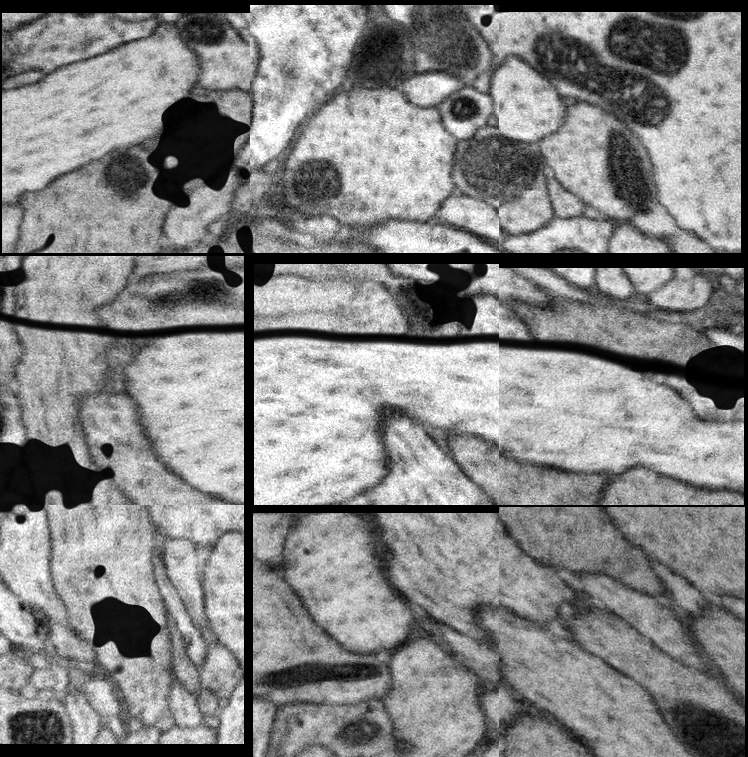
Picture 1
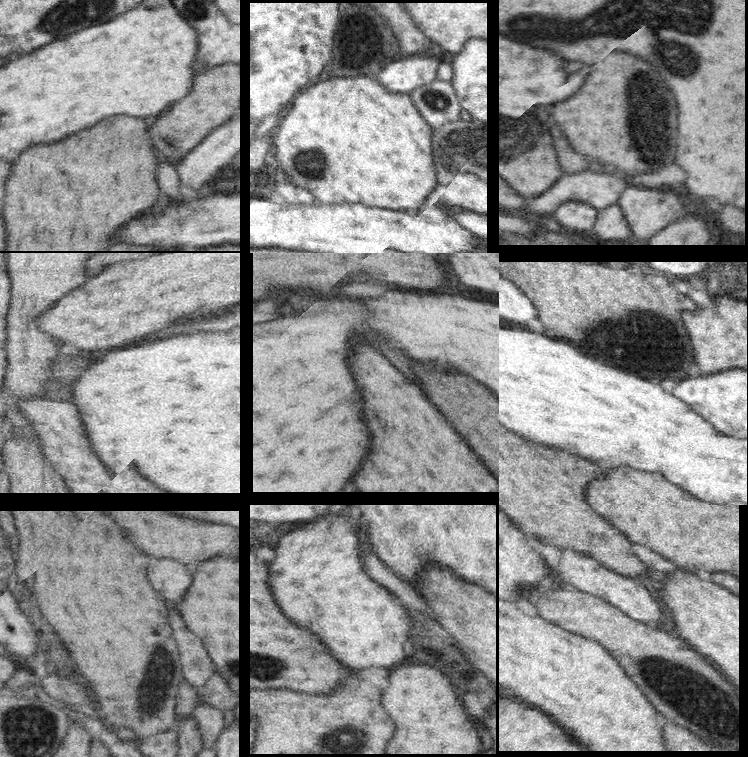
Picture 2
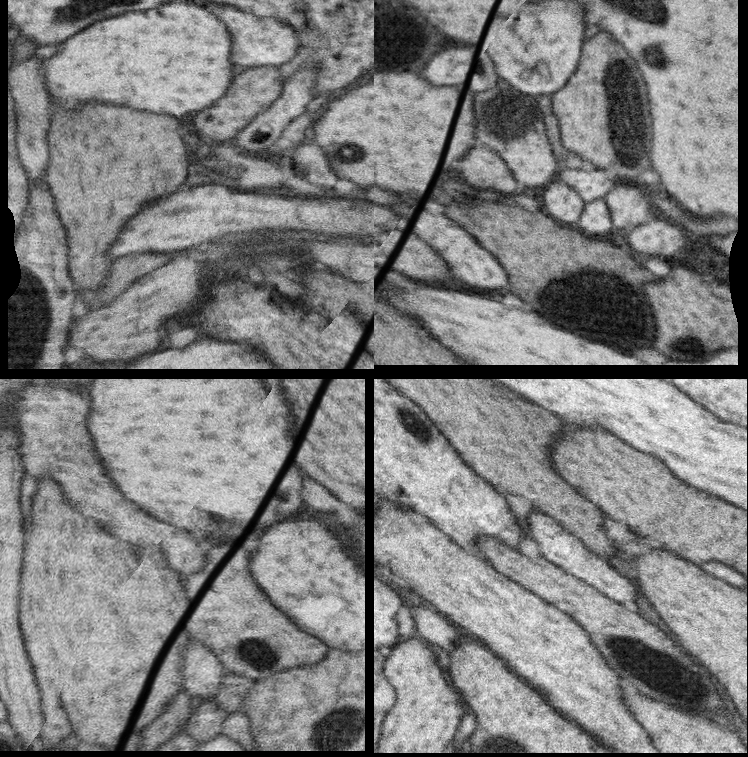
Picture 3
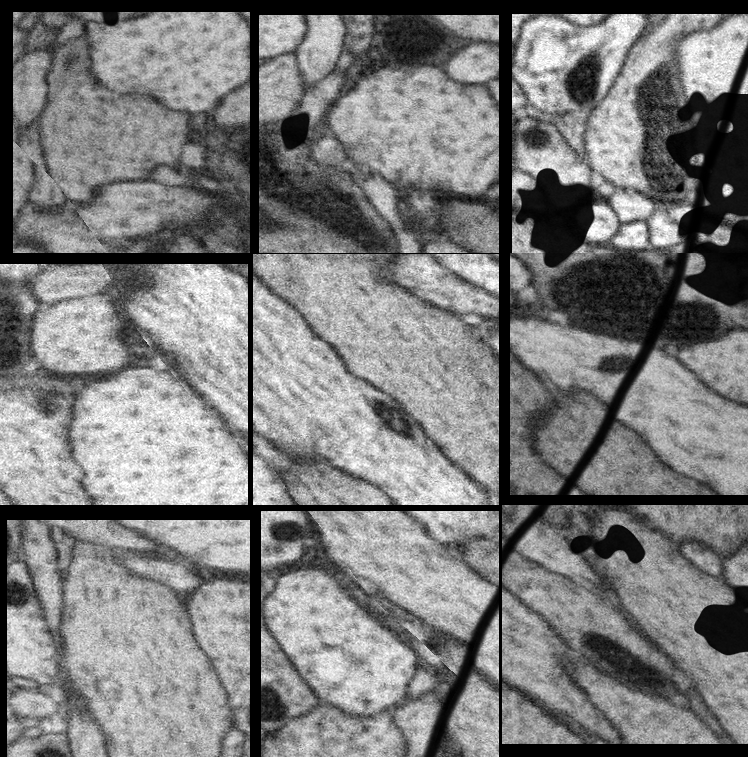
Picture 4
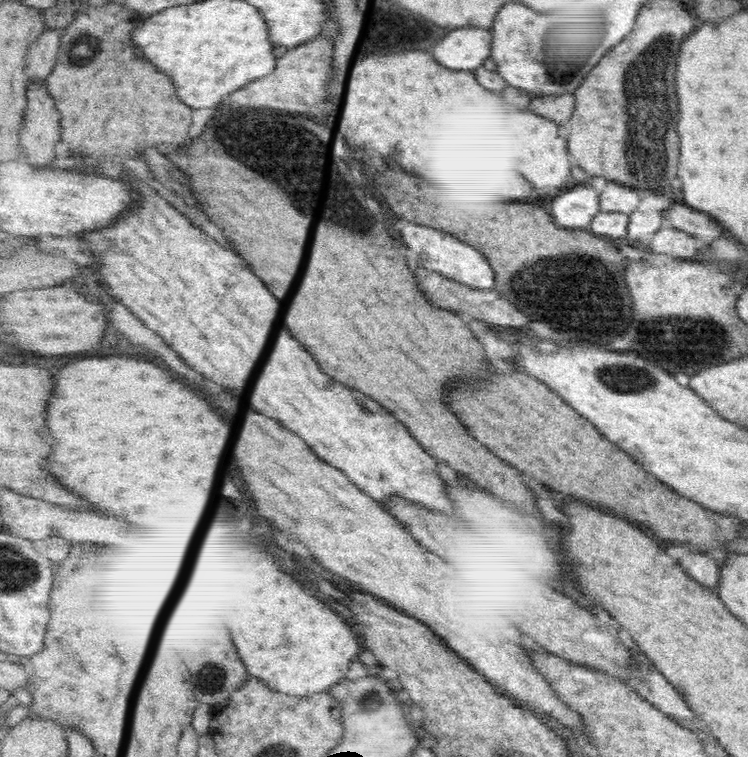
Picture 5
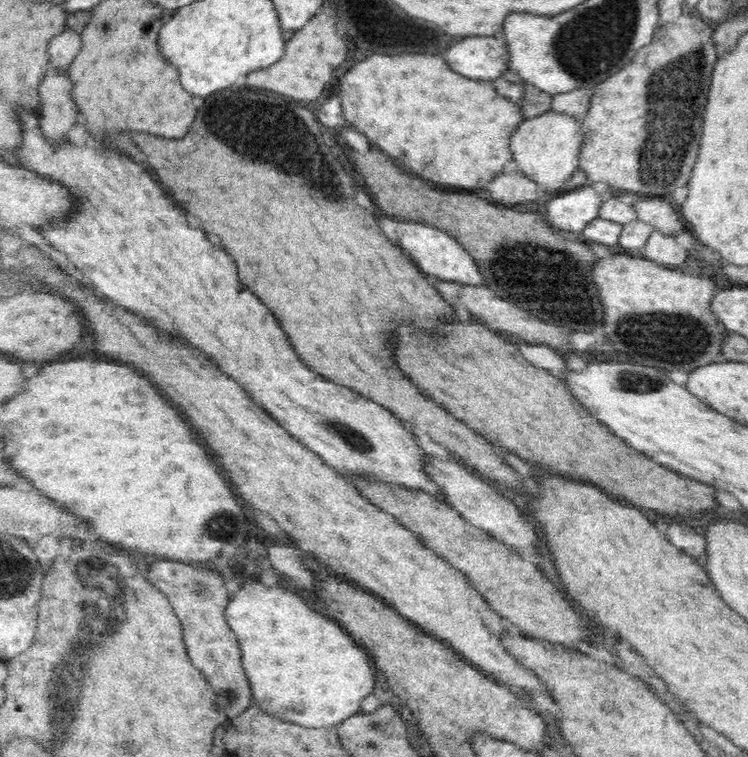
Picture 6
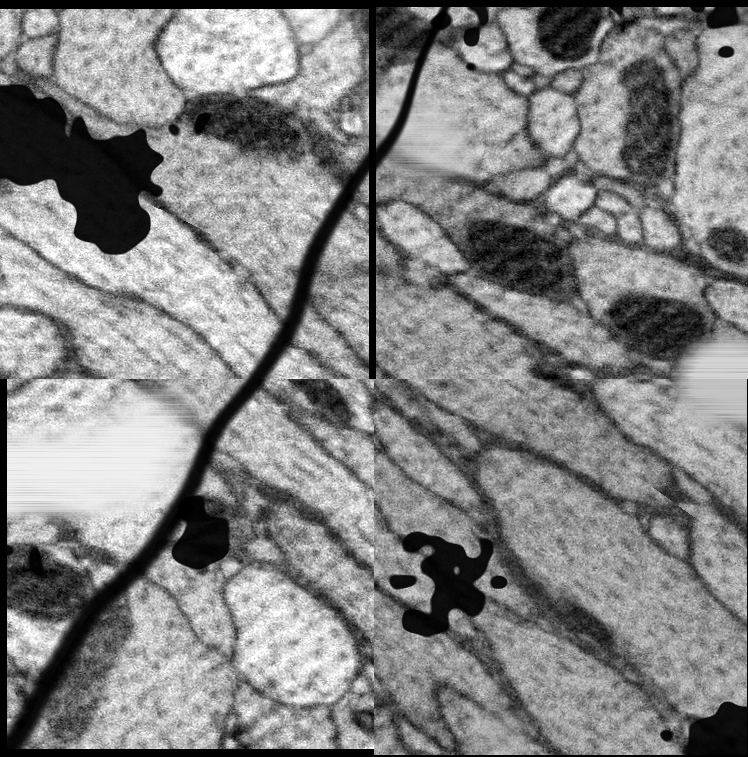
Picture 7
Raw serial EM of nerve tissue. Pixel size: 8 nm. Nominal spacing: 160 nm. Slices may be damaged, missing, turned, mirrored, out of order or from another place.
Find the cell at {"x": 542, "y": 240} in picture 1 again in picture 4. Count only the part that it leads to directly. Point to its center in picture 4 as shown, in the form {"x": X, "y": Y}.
{"x": 631, "y": 205}

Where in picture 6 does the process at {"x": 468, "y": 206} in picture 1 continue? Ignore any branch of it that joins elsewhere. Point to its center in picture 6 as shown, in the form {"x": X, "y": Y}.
{"x": 512, "y": 188}

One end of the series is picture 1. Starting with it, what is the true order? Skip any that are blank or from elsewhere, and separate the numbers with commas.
1, 2, 3, 4, 5, 6, 7

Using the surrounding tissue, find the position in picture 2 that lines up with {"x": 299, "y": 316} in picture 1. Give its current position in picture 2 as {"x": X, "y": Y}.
{"x": 289, "y": 278}

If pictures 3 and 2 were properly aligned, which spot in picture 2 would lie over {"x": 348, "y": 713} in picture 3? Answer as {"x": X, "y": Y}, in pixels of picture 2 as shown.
{"x": 331, "y": 741}

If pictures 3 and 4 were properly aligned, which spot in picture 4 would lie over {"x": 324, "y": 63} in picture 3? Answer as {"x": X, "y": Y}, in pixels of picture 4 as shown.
{"x": 322, "y": 57}

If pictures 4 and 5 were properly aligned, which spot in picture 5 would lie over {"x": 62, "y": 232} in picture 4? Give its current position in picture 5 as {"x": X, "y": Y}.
{"x": 50, "y": 212}

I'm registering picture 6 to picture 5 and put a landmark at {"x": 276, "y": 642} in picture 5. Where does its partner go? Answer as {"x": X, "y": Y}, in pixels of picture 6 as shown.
{"x": 302, "y": 666}

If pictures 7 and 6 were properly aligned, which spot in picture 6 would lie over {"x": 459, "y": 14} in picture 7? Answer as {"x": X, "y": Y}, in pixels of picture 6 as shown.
{"x": 462, "y": 24}

